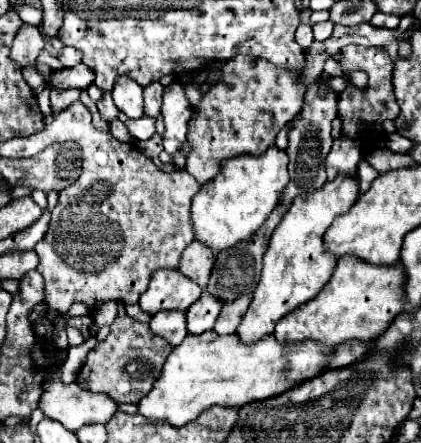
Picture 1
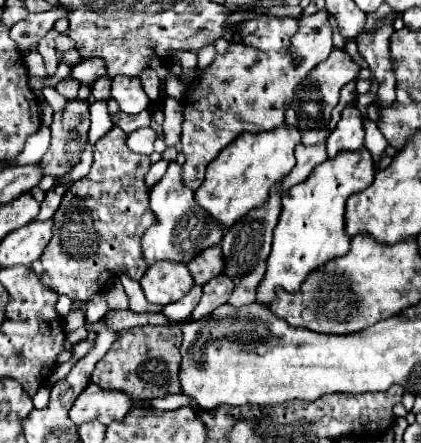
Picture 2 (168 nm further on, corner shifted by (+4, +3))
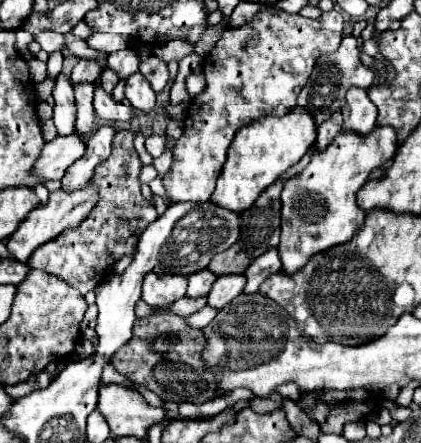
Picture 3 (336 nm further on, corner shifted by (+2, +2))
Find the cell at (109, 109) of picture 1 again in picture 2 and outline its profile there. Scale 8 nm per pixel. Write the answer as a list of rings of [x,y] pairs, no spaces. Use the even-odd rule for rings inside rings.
[[[100,77],[94,87],[92,87],[92,95],[98,99],[98,101],[106,101],[110,99],[110,77]]]

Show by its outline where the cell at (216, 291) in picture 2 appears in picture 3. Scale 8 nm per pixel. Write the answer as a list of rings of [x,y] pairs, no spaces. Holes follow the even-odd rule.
[[[232,274],[232,276],[218,276],[214,282],[214,288],[208,294],[208,306],[214,308],[224,308],[228,302],[232,302],[238,294],[242,294],[246,284],[244,274]]]

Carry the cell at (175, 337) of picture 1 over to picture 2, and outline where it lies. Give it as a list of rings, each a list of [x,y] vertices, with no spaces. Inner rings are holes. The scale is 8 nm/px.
[[[194,285],[190,289],[190,293],[186,293],[180,301],[172,303],[172,305],[166,305],[162,309],[162,315],[168,317],[168,321],[180,325],[180,323],[186,323],[186,319],[190,319],[190,313],[192,309],[198,305],[200,301],[200,295],[202,295],[202,287],[200,285]]]

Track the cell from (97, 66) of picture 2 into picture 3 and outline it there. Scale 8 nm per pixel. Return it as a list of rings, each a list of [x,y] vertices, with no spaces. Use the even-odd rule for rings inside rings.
[[[124,48],[124,50],[118,50],[118,52],[108,54],[108,68],[112,68],[124,80],[130,74],[138,72],[138,66],[140,66],[140,56],[132,48]]]

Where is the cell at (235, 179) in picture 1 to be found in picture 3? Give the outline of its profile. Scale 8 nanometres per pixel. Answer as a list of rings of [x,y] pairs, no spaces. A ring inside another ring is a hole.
[[[294,106],[284,116],[262,116],[248,126],[240,128],[230,144],[228,160],[218,176],[216,190],[212,194],[212,202],[234,210],[244,212],[248,210],[254,200],[278,180],[280,174],[284,174],[290,166],[298,164],[300,158],[310,150],[310,146],[316,142],[316,124],[310,110]]]

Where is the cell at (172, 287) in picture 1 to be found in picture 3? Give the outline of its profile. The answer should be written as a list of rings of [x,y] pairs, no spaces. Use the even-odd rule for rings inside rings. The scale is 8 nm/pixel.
[[[146,274],[142,300],[152,308],[168,308],[172,302],[186,296],[186,278],[176,274]]]

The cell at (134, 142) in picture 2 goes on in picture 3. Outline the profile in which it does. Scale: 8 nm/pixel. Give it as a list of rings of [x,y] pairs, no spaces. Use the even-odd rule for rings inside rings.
[[[148,136],[146,138],[146,150],[150,152],[152,158],[158,158],[164,150],[166,150],[166,144],[168,144],[168,138],[166,136]]]

